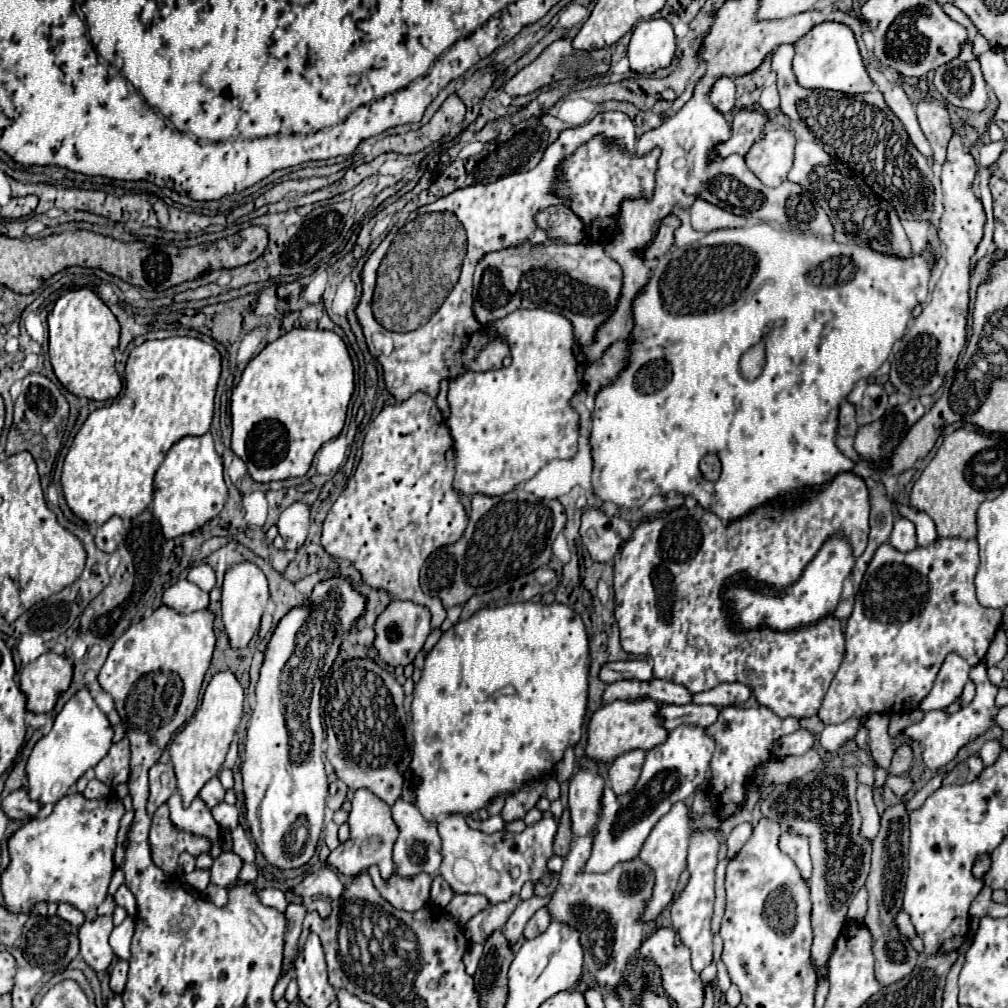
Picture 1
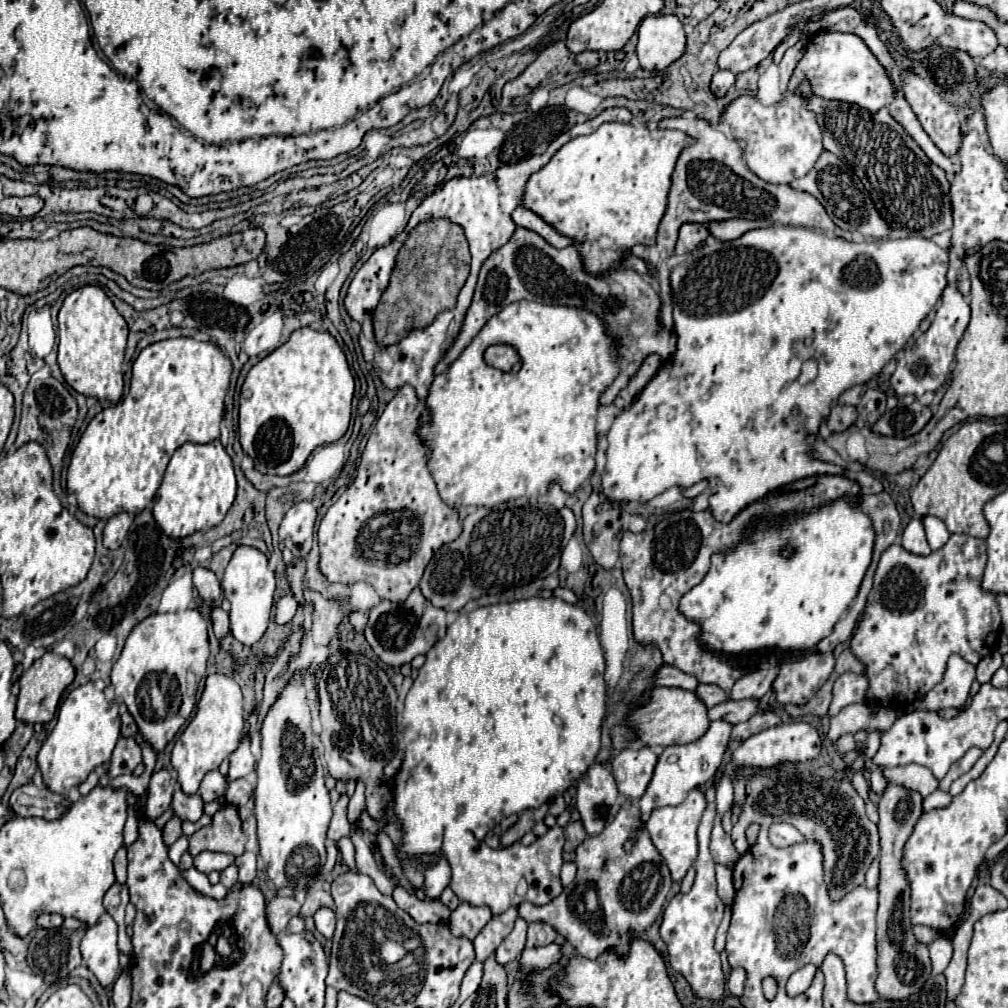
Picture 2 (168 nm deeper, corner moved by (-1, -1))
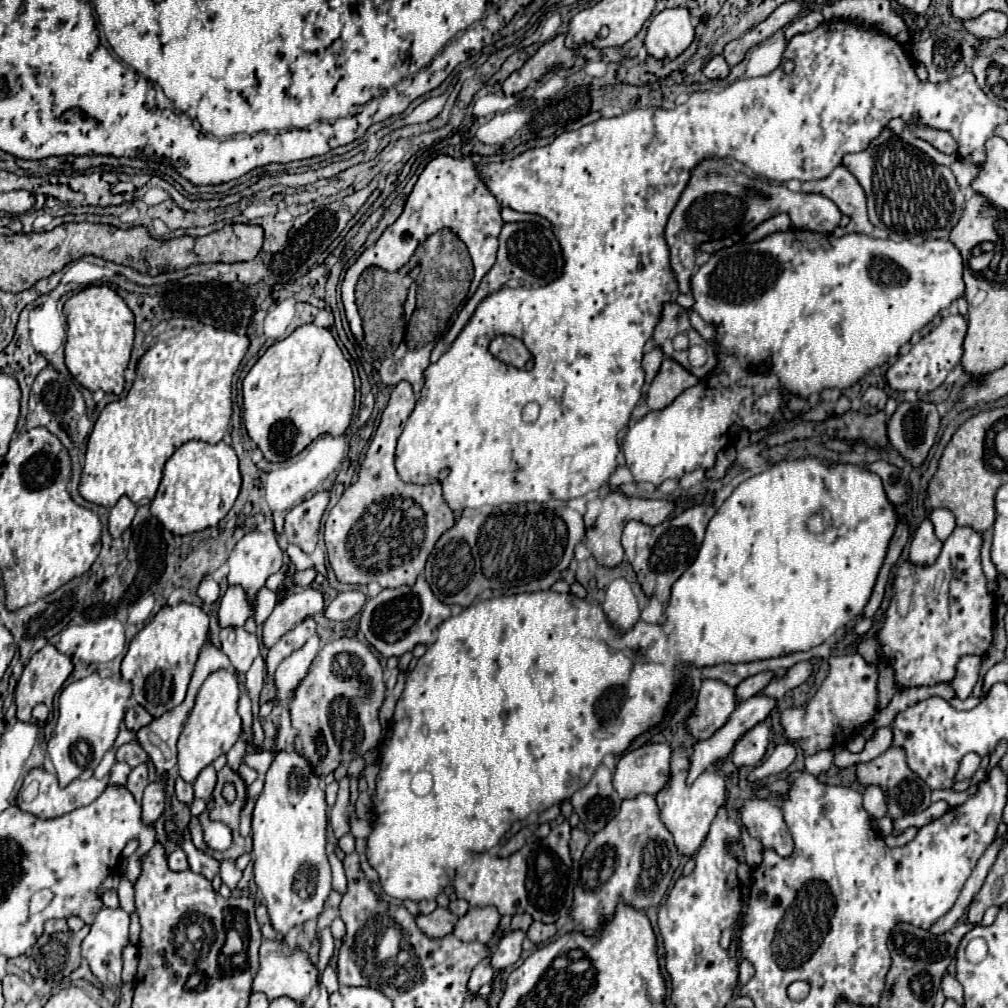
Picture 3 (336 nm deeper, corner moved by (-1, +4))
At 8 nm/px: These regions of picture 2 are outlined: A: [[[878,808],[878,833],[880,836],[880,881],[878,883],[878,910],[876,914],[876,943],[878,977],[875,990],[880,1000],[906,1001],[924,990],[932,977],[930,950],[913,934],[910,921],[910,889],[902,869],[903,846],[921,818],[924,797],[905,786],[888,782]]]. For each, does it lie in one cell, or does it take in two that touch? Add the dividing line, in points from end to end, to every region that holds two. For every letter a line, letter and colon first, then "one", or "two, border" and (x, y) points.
A: one

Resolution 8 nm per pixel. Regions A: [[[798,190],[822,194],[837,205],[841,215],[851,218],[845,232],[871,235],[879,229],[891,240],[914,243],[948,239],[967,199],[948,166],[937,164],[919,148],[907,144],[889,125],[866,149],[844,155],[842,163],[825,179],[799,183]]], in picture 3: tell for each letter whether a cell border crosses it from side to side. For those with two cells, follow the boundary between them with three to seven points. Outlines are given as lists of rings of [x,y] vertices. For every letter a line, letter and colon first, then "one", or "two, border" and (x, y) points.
A: two, border (841, 163), (858, 181), (864, 191), (867, 217), (875, 228)

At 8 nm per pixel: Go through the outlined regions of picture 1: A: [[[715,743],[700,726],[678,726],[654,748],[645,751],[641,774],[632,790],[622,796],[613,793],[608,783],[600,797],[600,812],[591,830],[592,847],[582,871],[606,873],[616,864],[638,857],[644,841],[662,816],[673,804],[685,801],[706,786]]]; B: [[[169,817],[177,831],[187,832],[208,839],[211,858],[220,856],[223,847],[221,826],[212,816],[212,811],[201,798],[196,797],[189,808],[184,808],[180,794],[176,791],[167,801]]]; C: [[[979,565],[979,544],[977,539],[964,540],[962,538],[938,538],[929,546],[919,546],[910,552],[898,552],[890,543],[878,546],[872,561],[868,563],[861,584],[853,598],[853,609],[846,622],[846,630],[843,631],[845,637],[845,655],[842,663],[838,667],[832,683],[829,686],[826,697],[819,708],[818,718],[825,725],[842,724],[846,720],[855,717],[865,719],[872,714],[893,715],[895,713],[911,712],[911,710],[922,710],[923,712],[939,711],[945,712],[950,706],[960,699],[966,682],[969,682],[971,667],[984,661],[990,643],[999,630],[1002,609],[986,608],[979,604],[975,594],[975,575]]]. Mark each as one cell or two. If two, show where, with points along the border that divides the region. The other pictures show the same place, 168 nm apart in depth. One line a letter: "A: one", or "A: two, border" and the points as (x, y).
A: one
B: one
C: two, border (971, 666), (957, 652), (949, 653), (941, 663), (931, 690), (923, 698), (919, 709)

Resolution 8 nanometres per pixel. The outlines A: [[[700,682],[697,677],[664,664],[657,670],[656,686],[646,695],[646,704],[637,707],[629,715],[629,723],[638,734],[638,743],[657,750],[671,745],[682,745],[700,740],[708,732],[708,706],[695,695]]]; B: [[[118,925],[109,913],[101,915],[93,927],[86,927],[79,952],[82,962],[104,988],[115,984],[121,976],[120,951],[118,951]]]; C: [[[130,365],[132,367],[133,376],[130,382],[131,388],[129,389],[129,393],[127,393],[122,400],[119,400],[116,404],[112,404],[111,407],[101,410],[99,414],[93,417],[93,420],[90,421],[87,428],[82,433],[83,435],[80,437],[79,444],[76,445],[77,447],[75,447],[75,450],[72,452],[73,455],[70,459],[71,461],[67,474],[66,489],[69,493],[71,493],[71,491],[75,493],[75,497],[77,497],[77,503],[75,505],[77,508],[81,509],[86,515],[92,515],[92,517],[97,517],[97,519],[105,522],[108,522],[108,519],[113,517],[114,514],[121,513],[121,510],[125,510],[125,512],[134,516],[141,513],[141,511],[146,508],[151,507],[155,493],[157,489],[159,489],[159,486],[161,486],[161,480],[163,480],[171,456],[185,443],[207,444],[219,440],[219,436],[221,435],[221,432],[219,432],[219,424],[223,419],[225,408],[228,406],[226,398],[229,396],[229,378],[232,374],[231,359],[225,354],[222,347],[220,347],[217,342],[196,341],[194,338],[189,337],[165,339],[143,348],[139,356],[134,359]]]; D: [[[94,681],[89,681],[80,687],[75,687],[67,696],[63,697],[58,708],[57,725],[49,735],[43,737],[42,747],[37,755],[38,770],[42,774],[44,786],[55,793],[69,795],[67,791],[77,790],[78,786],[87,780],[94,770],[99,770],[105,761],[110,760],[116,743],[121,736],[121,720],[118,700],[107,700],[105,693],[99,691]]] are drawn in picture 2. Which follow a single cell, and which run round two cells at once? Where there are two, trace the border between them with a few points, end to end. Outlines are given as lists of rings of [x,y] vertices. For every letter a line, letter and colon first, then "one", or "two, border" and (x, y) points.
A: two, border (656, 686), (676, 686), (693, 691)
B: one
C: one
D: one

